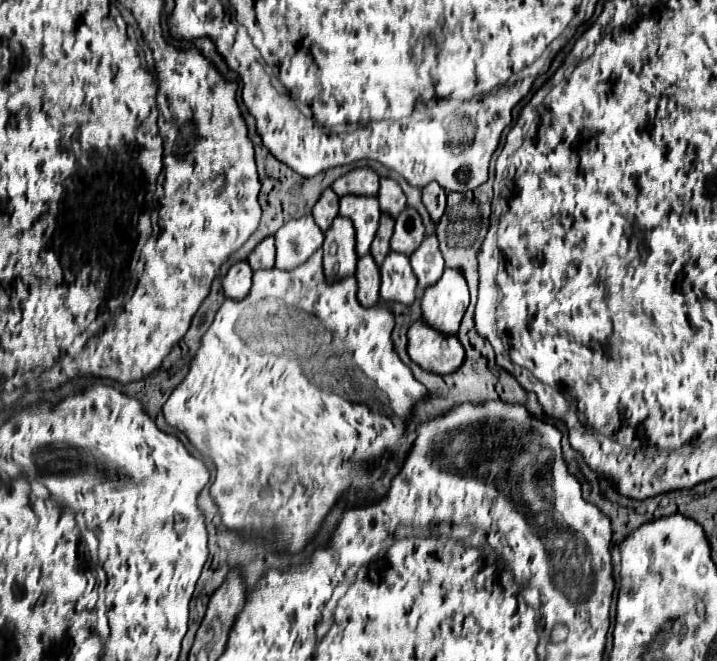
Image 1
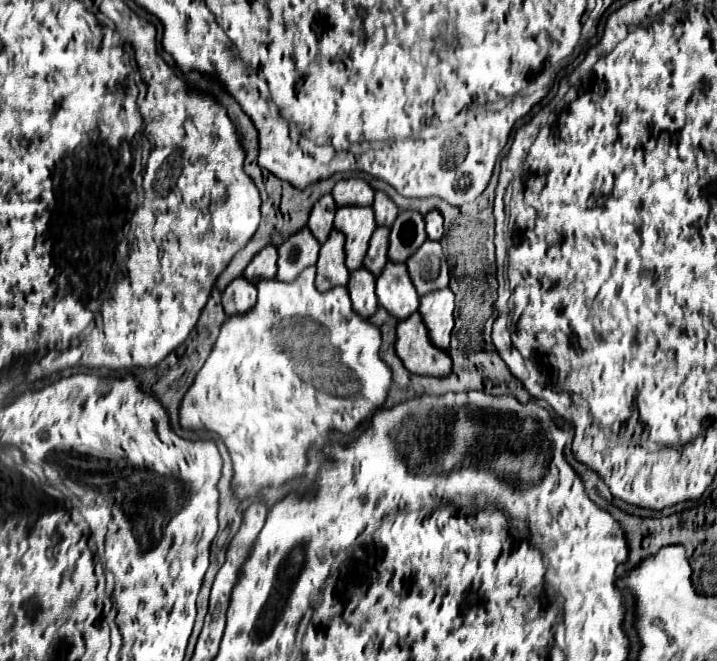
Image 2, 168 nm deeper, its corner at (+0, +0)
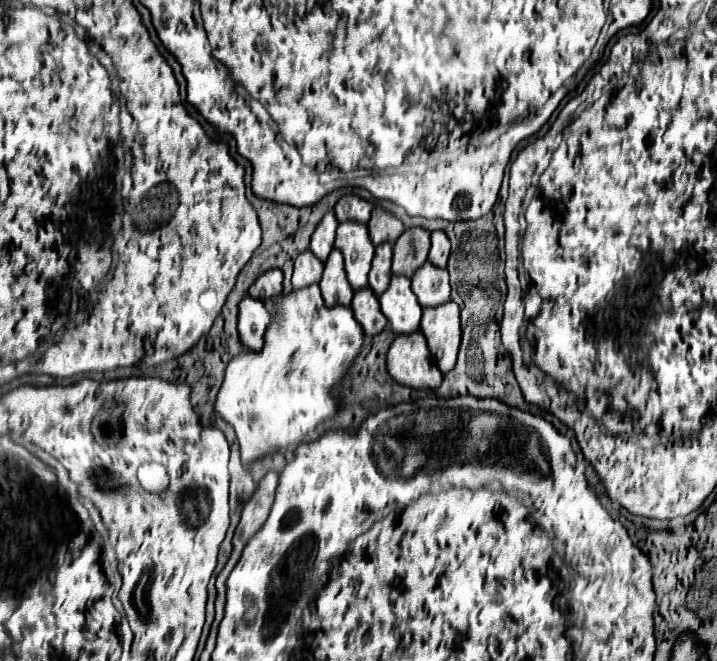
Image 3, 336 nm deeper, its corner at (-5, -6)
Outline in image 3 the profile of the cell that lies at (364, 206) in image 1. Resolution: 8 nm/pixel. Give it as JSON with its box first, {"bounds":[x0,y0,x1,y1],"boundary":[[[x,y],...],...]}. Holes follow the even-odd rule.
{"bounds":[336,223,374,291],"boundary":[[[340,223],[336,231],[336,249],[344,255],[346,275],[354,291],[368,287],[368,271],[374,257],[374,245],[370,243],[366,225]]]}

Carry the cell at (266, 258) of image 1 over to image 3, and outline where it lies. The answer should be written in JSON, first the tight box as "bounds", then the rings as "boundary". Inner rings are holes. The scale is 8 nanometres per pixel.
{"bounds":[248,269,282,301],"boundary":[[[270,269],[262,277],[256,279],[256,283],[248,291],[254,299],[260,301],[270,301],[274,295],[282,293],[282,271],[280,269]]]}

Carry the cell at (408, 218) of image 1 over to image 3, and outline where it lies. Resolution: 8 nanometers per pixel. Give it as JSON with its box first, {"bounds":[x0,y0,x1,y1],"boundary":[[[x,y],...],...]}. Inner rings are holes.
{"bounds":[392,227,430,277],"boundary":[[[422,227],[406,229],[394,243],[392,273],[412,277],[424,265],[430,251],[430,233]]]}

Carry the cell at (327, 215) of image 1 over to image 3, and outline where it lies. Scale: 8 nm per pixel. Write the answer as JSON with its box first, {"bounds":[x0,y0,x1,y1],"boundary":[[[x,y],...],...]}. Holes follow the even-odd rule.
{"bounds":[310,213,338,261],"boundary":[[[326,213],[324,219],[318,223],[314,235],[312,235],[312,243],[310,243],[310,251],[320,259],[326,261],[330,251],[334,249],[334,237],[336,237],[336,227],[338,221],[334,217],[334,213]]]}

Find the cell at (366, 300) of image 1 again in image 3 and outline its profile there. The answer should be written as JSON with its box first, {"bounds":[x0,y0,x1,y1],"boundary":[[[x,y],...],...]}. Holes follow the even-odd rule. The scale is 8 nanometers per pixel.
{"bounds":[350,289,388,337],"boundary":[[[360,289],[358,293],[354,293],[350,309],[354,311],[356,321],[362,325],[362,331],[366,337],[378,335],[388,323],[380,311],[378,297],[370,289]]]}

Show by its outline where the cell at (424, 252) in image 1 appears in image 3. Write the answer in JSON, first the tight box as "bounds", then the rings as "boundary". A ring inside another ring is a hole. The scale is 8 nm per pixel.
{"bounds":[412,263,450,307],"boundary":[[[424,263],[412,277],[412,291],[422,307],[438,307],[450,301],[448,271],[438,269],[432,263]]]}

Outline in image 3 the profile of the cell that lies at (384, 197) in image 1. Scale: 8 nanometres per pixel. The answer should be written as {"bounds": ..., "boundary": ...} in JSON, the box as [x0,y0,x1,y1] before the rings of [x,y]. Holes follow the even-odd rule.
{"bounds":[368,207,404,245],"boundary":[[[376,207],[372,211],[372,219],[368,221],[368,233],[370,233],[370,239],[374,245],[380,245],[380,243],[394,243],[404,231],[404,225],[392,217],[388,211]]]}

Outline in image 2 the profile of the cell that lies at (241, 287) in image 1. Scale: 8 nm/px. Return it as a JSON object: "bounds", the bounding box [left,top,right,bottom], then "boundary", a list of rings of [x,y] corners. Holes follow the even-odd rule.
{"bounds":[221,275,257,315],"boundary":[[[241,275],[241,277],[233,279],[233,281],[225,287],[221,299],[223,299],[223,309],[225,309],[227,315],[229,315],[229,313],[247,311],[247,309],[253,307],[253,303],[257,301],[257,289],[255,289],[255,285],[253,285],[251,281],[247,281],[247,279]]]}

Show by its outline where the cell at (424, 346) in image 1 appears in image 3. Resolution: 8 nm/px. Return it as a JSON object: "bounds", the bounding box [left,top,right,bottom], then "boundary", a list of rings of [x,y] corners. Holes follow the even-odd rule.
{"bounds":[386,331,442,389],"boundary":[[[420,331],[412,335],[398,335],[388,353],[386,367],[390,377],[410,389],[436,389],[442,383],[442,373],[430,359],[426,339]]]}

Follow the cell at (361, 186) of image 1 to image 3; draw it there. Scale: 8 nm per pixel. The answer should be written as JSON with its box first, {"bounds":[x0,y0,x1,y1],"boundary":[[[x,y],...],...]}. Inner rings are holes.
{"bounds":[334,195,372,225],"boundary":[[[344,195],[334,207],[334,215],[336,215],[338,223],[358,221],[358,223],[366,225],[370,221],[370,213],[372,213],[372,205],[356,195]]]}

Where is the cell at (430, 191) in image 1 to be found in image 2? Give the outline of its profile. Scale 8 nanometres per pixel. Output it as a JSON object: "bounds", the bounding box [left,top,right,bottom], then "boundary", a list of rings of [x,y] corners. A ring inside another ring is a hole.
{"bounds":[425,209,443,241],"boundary":[[[431,209],[425,215],[425,223],[427,223],[427,235],[429,235],[429,239],[439,241],[441,235],[443,235],[443,217],[441,217],[441,213],[437,209]]]}

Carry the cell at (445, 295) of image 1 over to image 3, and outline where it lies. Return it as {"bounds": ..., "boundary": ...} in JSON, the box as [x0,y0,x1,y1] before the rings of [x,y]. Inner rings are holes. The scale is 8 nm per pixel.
{"bounds":[420,301,462,373],"boundary":[[[454,301],[438,307],[422,309],[420,331],[426,337],[430,355],[442,373],[448,373],[456,365],[458,347],[462,339],[460,309]]]}

